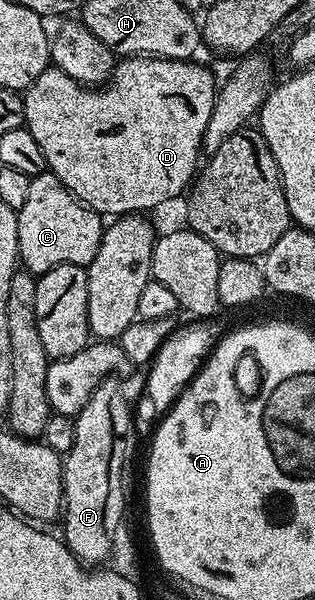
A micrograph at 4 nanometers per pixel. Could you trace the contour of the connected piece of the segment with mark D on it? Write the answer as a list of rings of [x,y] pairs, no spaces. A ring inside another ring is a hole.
[[[129,56],[117,63],[116,67],[112,69],[112,77],[103,86],[79,84],[74,78],[70,78],[70,74],[66,74],[54,66],[48,67],[45,72],[38,74],[38,78],[34,78],[34,82],[23,93],[26,106],[24,127],[30,134],[34,134],[34,142],[38,142],[38,146],[42,146],[42,154],[48,163],[47,171],[53,172],[72,191],[73,196],[80,203],[91,208],[93,212],[99,212],[104,218],[144,214],[149,211],[147,208],[156,208],[159,204],[174,199],[175,196],[183,197],[186,189],[193,183],[198,172],[198,165],[202,160],[206,122],[210,122],[210,114],[214,110],[218,91],[218,80],[212,77],[211,70],[196,63],[192,60],[163,60],[160,56]]]

